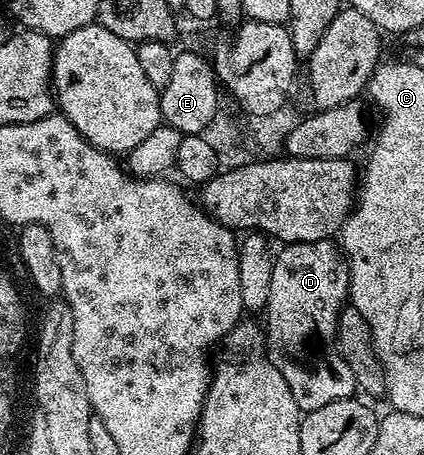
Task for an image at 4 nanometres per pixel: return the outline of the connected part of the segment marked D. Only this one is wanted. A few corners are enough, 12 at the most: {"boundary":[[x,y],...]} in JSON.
{"boundary":[[285,245],[265,350],[306,414],[358,392],[337,349],[349,263]]}

